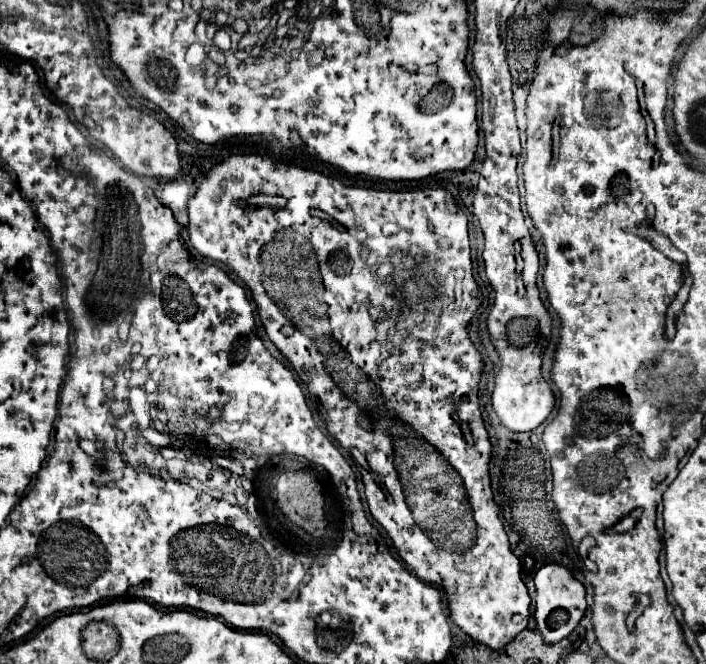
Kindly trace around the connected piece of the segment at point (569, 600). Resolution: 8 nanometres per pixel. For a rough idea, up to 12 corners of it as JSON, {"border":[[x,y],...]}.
{"border":[[561,564],[535,574],[535,622],[547,644],[585,614],[585,586]]}

